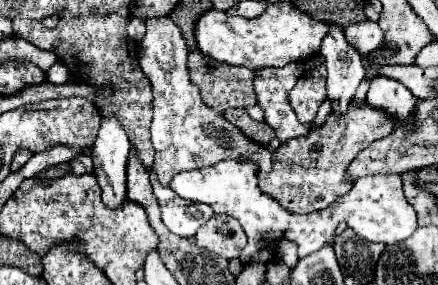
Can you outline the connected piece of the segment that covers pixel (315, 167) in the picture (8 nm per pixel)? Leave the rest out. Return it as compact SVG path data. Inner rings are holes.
M150 17L144 23L146 35L138 43L138 57L140 67L154 89L152 145L156 149L156 159L152 169L158 173L160 185L164 187L168 187L172 177L180 171L210 167L224 159L246 159L258 165L258 185L264 193L272 195L290 211L312 213L330 207L338 197L352 189L354 179L346 171L352 159L376 139L384 139L398 125L392 115L370 107L366 101L360 105L350 103L346 115L330 113L326 121L320 127L310 129L308 135L290 139L270 151L268 145L252 141L222 113L202 101L198 87L188 79L188 47L176 23L172 23L170 17Z

